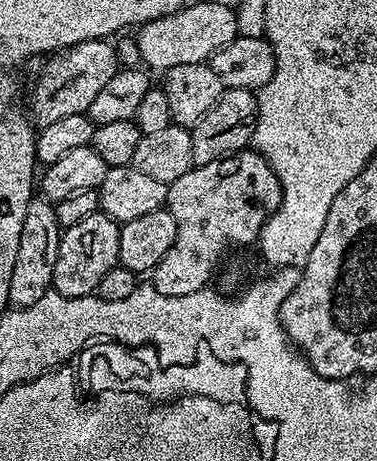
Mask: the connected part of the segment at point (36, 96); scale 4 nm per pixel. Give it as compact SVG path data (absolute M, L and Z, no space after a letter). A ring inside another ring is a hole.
M94 38L88 42L71 46L67 50L60 50L50 55L44 62L47 63L44 64L43 71L40 72L39 79L36 80L35 87L31 90L31 106L29 102L30 117L40 127L53 124L53 120L61 120L65 116L86 114L94 97L101 92L101 88L105 88L105 84L109 84L109 80L113 80L116 70L120 69L114 45L102 38Z

